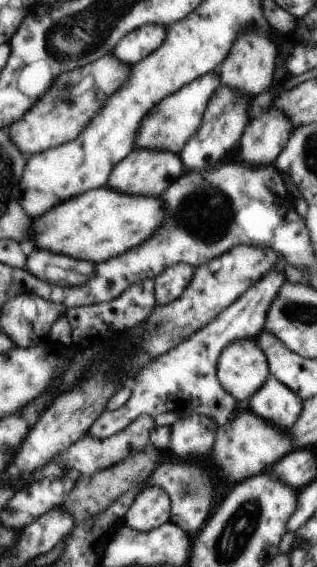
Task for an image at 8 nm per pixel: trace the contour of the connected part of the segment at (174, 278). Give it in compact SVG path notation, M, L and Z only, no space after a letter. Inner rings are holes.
M173 264L156 276L153 279L156 304L165 306L165 304L171 304L173 300L177 300L179 295L183 294L183 290L189 286L195 269L190 264Z

